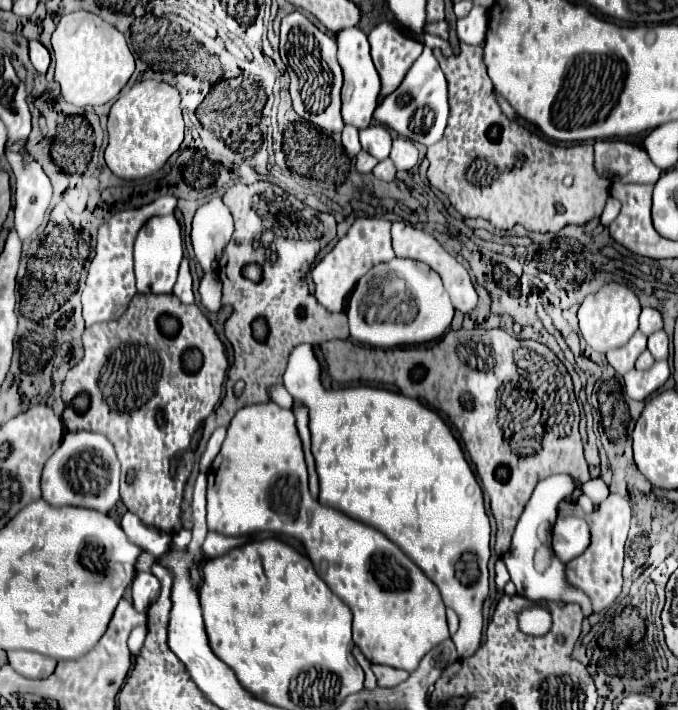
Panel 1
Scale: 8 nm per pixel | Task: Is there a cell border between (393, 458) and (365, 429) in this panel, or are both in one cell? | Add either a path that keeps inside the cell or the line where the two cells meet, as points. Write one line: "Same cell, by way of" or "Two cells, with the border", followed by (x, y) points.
Same cell, by way of (381, 446)

